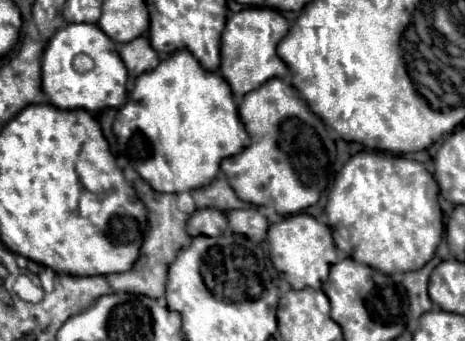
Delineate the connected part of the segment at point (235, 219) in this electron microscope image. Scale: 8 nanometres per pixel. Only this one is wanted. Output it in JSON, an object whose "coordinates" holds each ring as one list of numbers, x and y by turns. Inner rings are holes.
{"coordinates":[[234,209,228,211,228,227,234,233,250,237,254,243,262,243,266,239,268,221,258,209]]}

